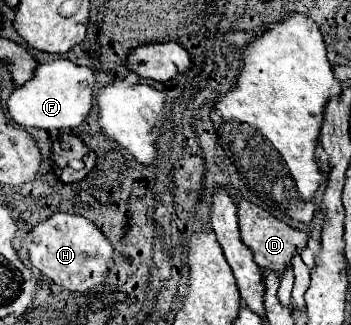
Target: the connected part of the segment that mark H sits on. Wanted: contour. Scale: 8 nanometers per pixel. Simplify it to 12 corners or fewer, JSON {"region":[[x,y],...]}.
{"region":[[54,214],[24,236],[30,262],[84,292],[104,284],[114,254],[80,214]]}

